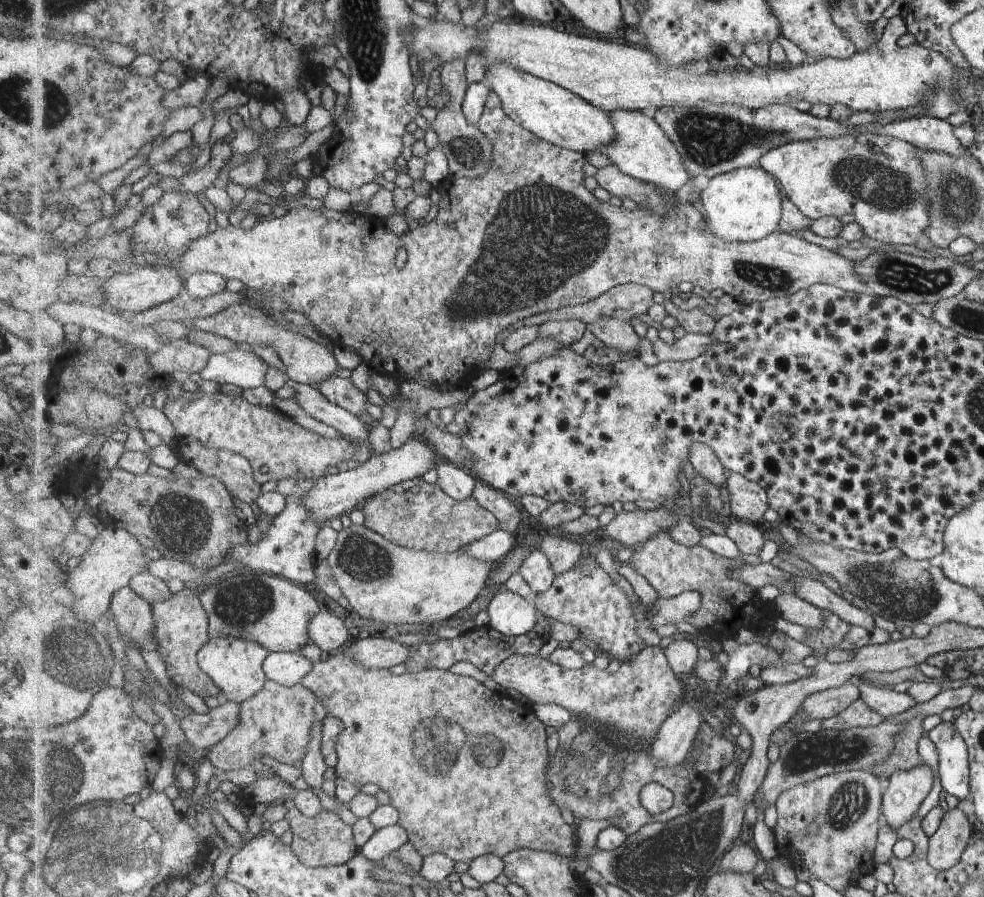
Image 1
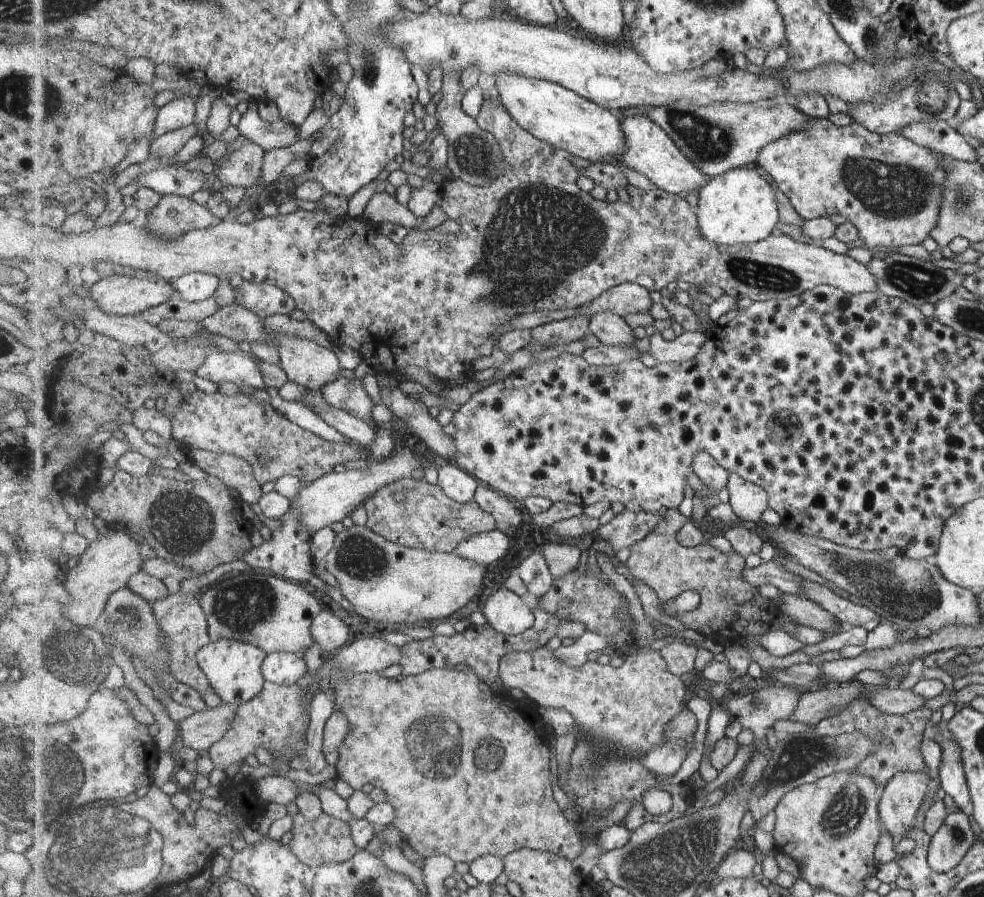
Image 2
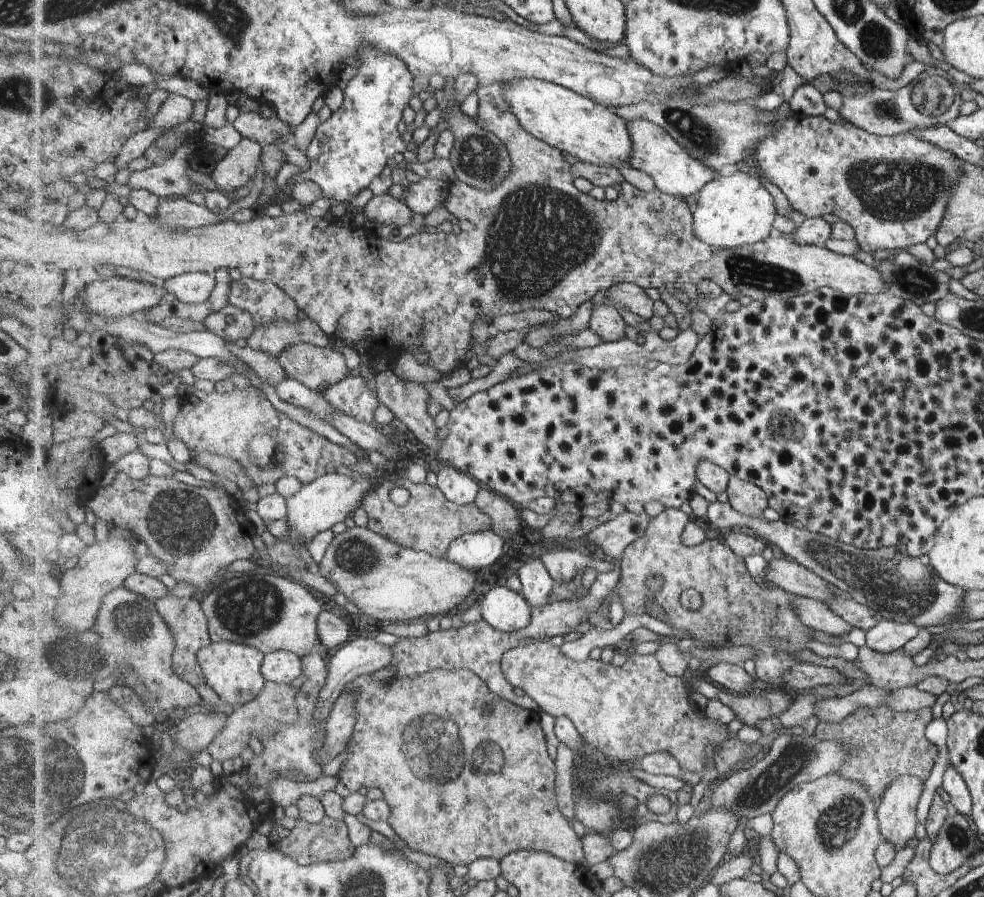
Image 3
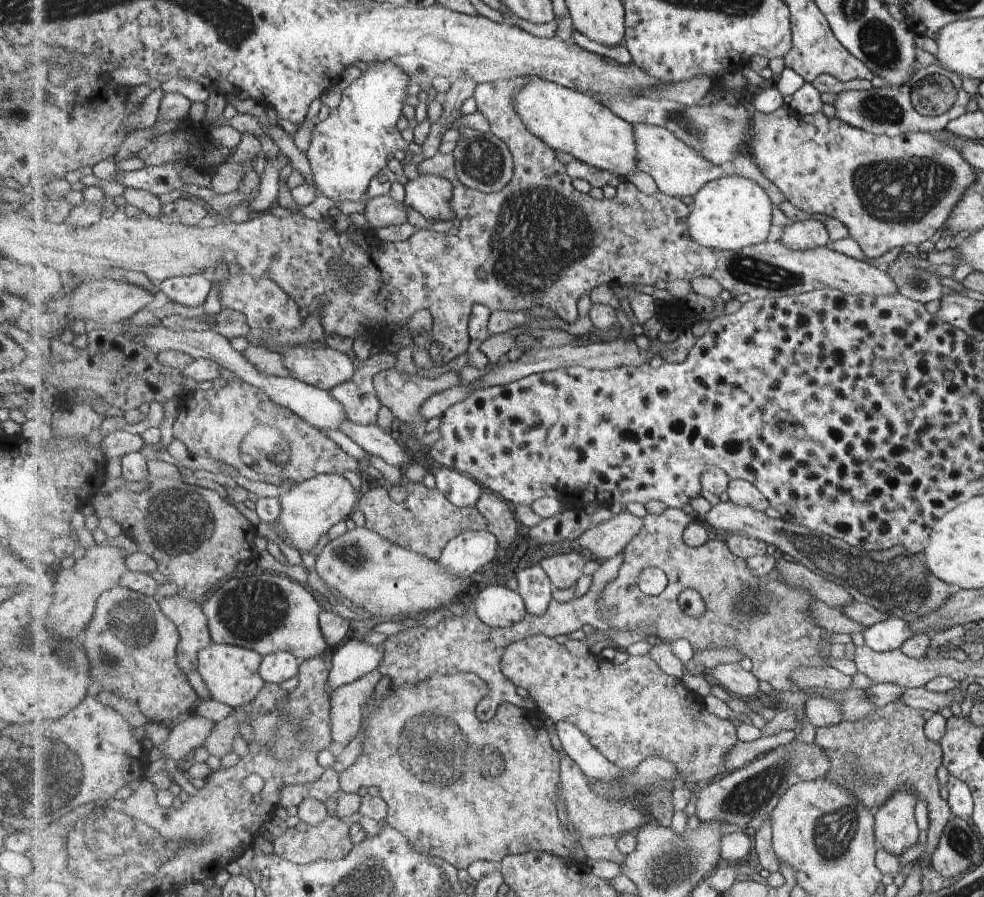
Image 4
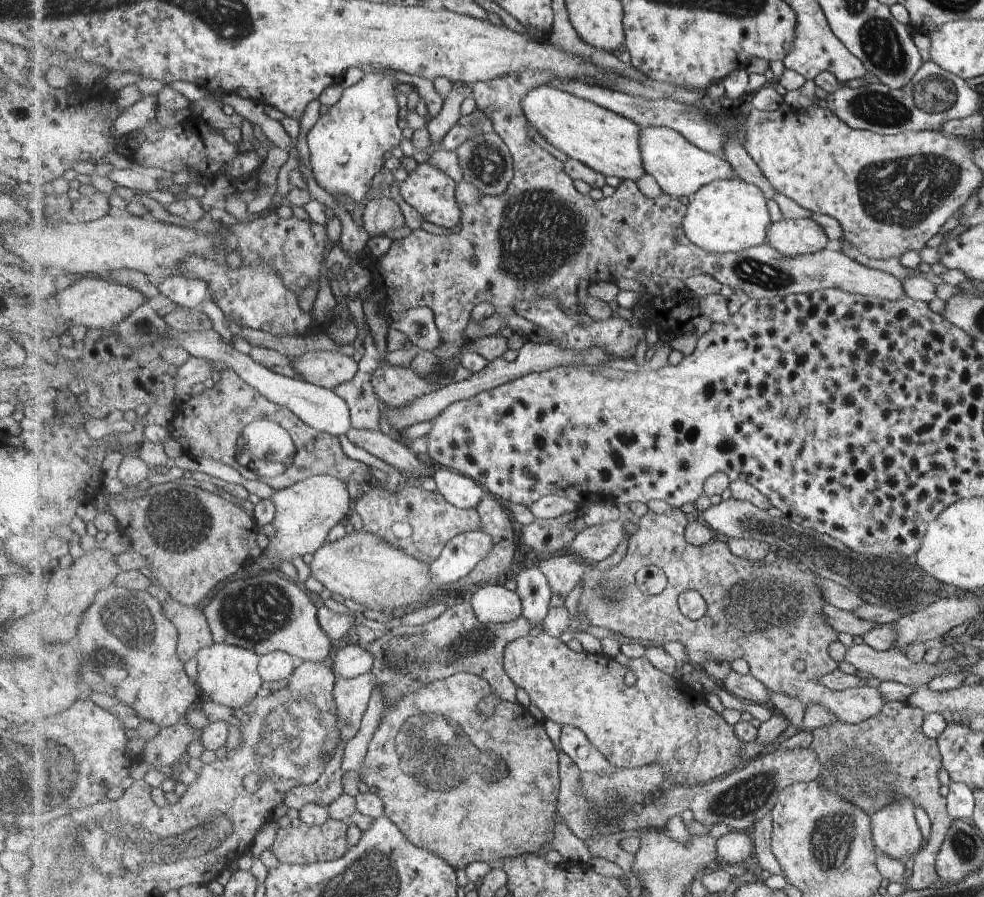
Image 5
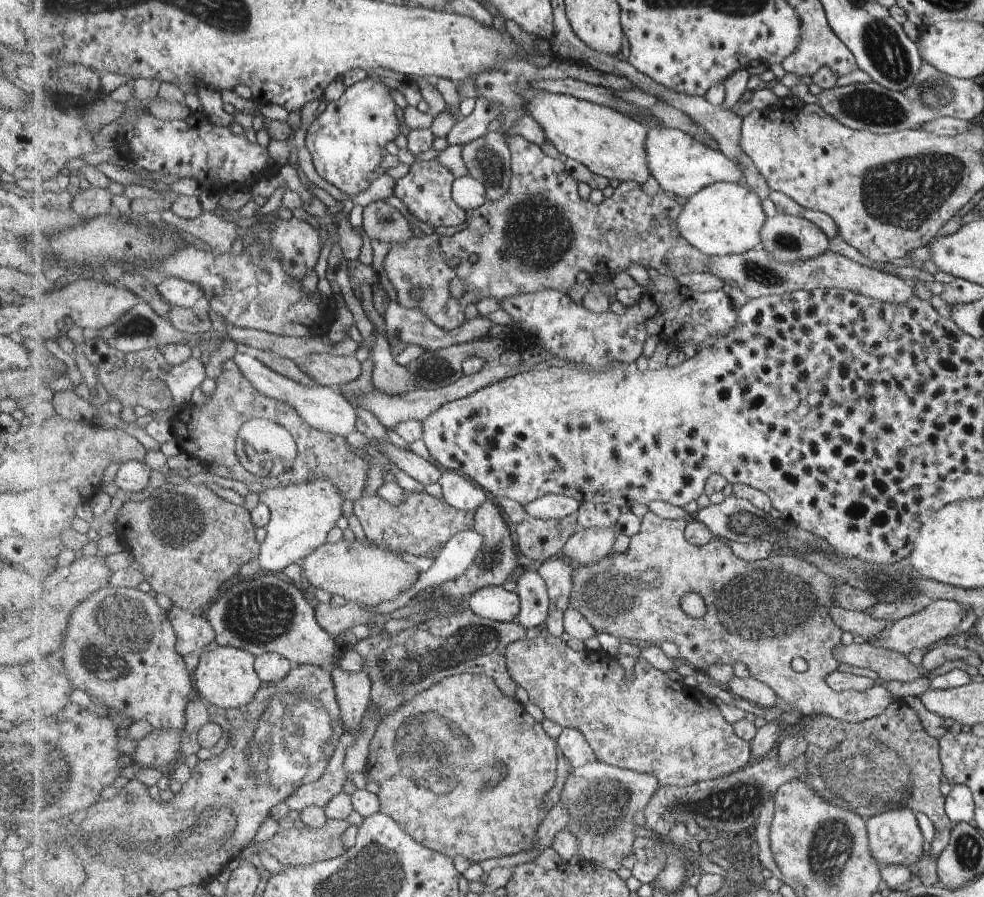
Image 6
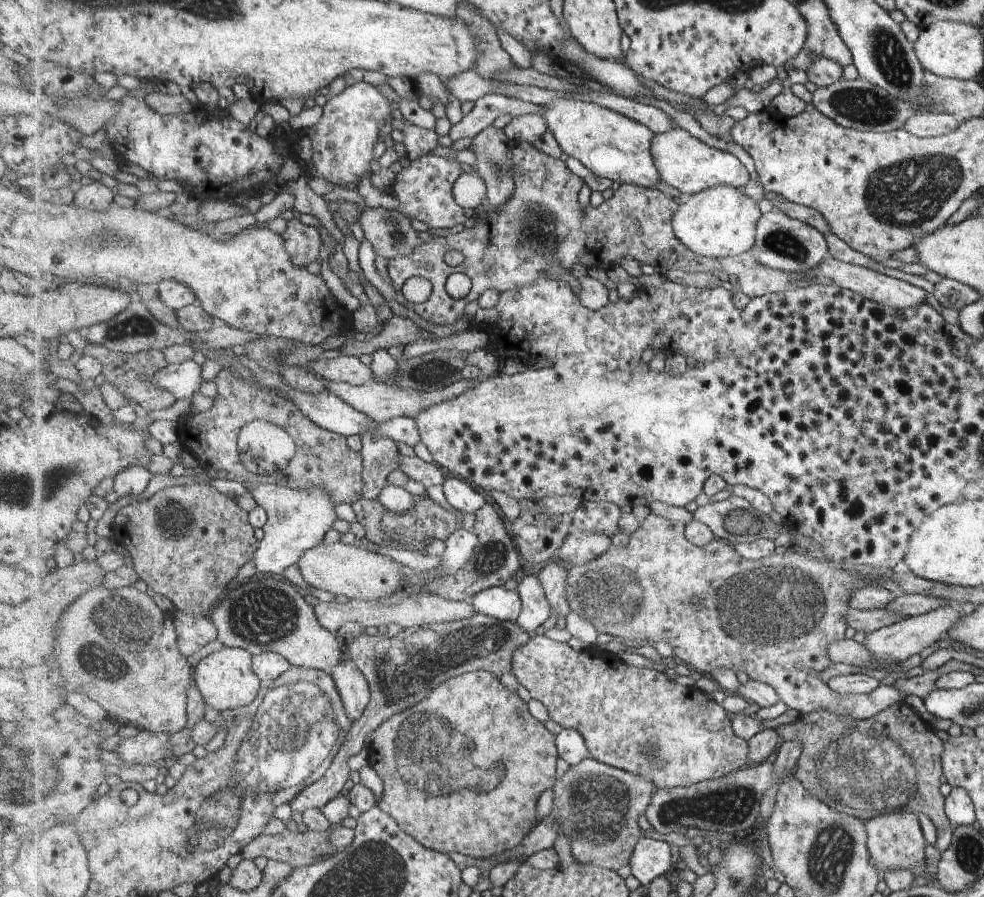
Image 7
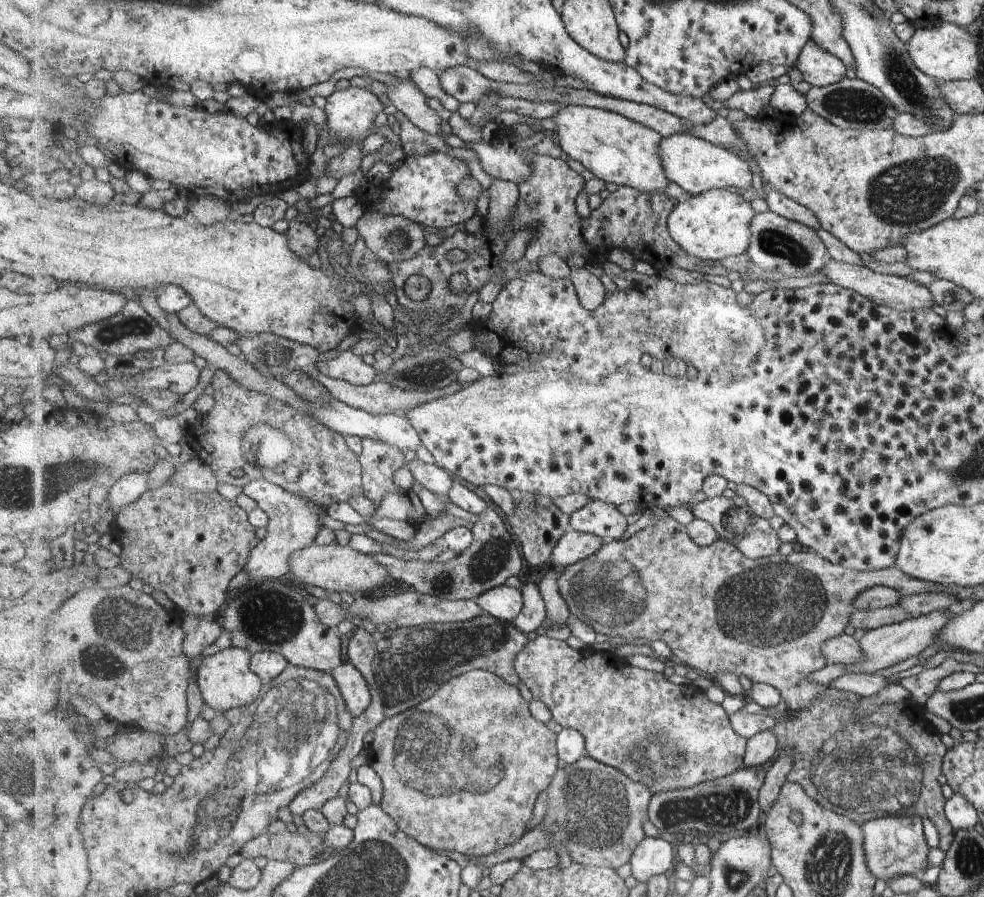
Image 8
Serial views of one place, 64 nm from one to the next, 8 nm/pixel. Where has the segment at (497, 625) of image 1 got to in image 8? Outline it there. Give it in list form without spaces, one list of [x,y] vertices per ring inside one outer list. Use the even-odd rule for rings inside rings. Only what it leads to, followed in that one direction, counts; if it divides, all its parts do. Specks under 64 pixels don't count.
[[[501,585],[476,599],[477,604],[491,617],[505,622],[514,622],[524,609],[524,594],[521,589]]]

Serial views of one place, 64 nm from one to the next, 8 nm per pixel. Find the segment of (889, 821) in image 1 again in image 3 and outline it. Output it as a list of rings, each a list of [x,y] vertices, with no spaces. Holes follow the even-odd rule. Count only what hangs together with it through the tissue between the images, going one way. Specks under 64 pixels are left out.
[[[915,775],[897,777],[877,800],[879,830],[895,851],[915,834],[915,806],[921,794],[921,781]]]

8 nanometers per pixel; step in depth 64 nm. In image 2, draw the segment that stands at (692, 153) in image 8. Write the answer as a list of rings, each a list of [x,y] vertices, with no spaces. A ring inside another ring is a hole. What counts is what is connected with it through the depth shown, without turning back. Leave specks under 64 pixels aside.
[[[619,113],[619,118],[627,142],[625,154],[621,153],[617,158],[619,164],[649,177],[657,190],[669,194],[681,194],[681,192],[688,194],[695,189],[699,191],[709,180],[704,172],[685,156],[670,134],[663,130],[649,115],[635,113],[625,118]]]

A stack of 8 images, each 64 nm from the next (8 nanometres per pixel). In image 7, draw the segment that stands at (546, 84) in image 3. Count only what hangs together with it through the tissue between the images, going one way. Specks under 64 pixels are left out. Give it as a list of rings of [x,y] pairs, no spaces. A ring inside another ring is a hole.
[[[561,98],[542,107],[546,108],[541,117],[547,122],[547,130],[570,159],[584,162],[596,175],[620,185],[629,183],[651,189],[661,181],[652,154],[652,142],[657,135],[648,126],[599,104],[577,99]]]

